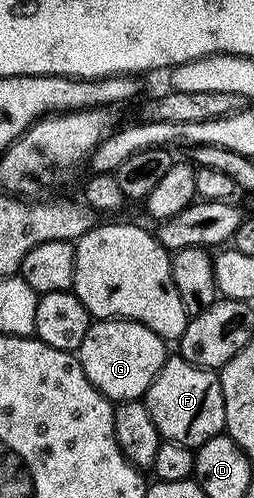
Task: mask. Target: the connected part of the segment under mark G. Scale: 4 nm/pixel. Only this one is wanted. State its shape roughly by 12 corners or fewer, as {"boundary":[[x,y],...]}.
{"boundary":[[95,319],[76,355],[111,402],[145,397],[167,341]]}

